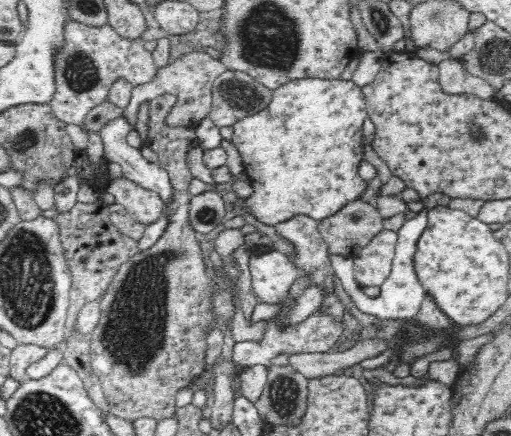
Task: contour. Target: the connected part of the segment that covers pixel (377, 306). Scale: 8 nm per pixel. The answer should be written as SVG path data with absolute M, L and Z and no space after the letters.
M424 206L415 217L405 220L403 227L399 229L397 243L395 243L395 255L393 255L393 261L391 261L393 264L391 275L387 276L383 285L380 286L381 295L376 299L369 298L353 278L353 257L328 253L328 263L330 263L333 273L341 281L342 287L353 300L359 312L366 315L375 315L375 317L379 318L395 319L395 321L411 321L411 319L415 319L425 296L424 289L415 275L411 262L415 253L416 243L419 241L419 237L421 237L421 233L423 233L425 227L427 227L428 210L429 208Z

